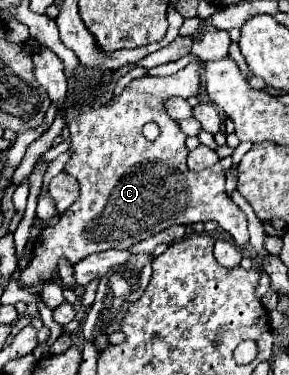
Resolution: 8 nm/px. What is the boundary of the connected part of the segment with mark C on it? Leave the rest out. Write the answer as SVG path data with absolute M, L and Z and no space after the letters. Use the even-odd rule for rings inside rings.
M195 59L181 71L169 75L169 77L151 77L145 75L141 79L133 79L123 93L115 95L109 103L101 107L87 107L81 109L77 117L69 121L71 131L71 145L69 145L69 161L65 163L63 171L73 175L79 181L81 195L79 199L59 217L59 223L53 227L45 227L41 235L37 237L33 245L33 257L27 267L19 269L19 285L27 289L37 289L45 281L53 281L53 273L59 269L59 259L67 259L71 265L79 263L79 259L89 257L99 251L107 249L127 249L171 225L187 225L195 221L217 221L227 233L233 235L235 243L245 249L249 243L247 233L247 217L245 213L227 197L225 193L225 173L219 163L203 169L203 171L191 171L187 167L187 153L185 147L187 135L181 131L177 121L173 121L167 111L165 103L171 97L195 97L201 91L201 75L203 75L203 61ZM145 123L157 123L159 125L159 137L155 141L147 141L143 137L143 125Z

